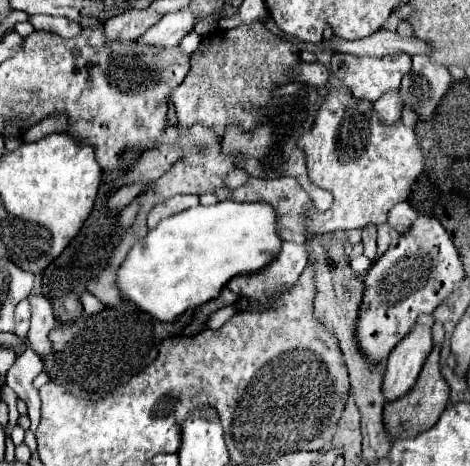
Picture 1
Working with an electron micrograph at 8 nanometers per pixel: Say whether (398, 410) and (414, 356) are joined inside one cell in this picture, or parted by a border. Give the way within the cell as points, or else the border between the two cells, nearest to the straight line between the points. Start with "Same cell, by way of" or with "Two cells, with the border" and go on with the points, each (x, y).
Two cells, with the border (387, 401), (397, 400), (412, 389), (420, 375), (426, 358), (430, 355), (435, 345)

